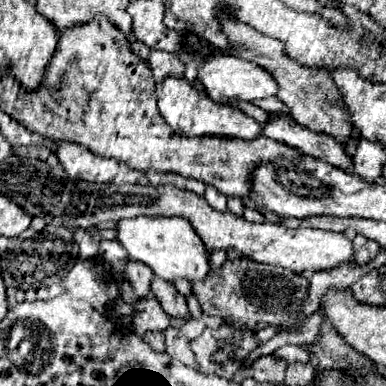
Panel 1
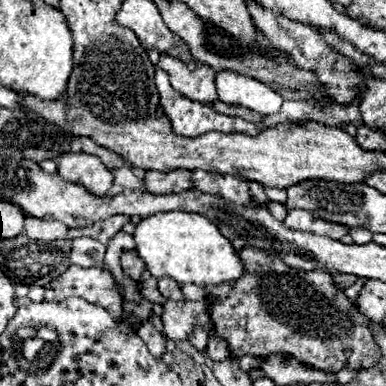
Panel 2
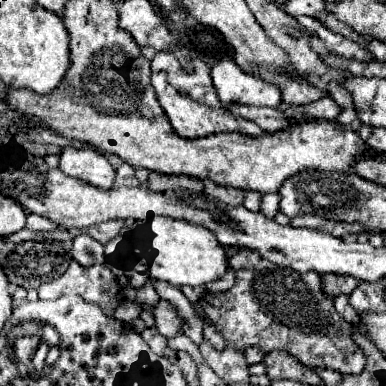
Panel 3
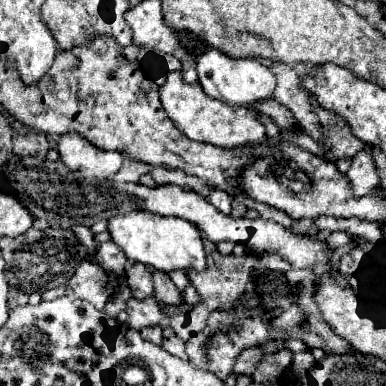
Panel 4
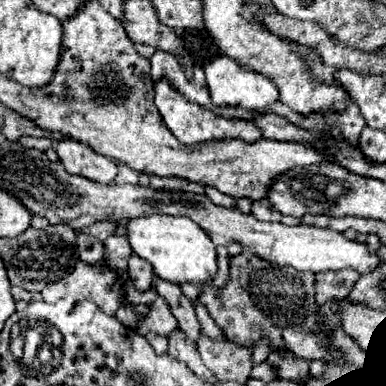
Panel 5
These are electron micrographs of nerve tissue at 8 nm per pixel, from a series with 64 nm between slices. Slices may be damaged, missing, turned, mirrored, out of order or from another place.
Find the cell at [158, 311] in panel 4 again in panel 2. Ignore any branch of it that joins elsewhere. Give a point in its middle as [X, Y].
[179, 319]

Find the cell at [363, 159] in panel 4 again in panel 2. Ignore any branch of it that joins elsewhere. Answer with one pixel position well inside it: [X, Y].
[366, 138]

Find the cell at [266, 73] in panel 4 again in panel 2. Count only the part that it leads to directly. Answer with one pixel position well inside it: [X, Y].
[235, 89]

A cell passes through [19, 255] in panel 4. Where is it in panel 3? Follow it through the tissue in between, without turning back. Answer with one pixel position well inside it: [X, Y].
[29, 258]

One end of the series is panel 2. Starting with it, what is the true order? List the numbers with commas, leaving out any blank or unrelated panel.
2, 3, 5, 1, 4

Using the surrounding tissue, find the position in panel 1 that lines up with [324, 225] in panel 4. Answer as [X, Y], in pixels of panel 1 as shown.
[327, 223]

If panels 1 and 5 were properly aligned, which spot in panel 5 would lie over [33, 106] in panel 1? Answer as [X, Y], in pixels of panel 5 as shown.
[32, 99]

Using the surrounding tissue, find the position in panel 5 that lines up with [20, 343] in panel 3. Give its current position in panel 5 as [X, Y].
[23, 343]

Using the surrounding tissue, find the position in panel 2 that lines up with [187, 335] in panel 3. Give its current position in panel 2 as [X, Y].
[187, 336]

